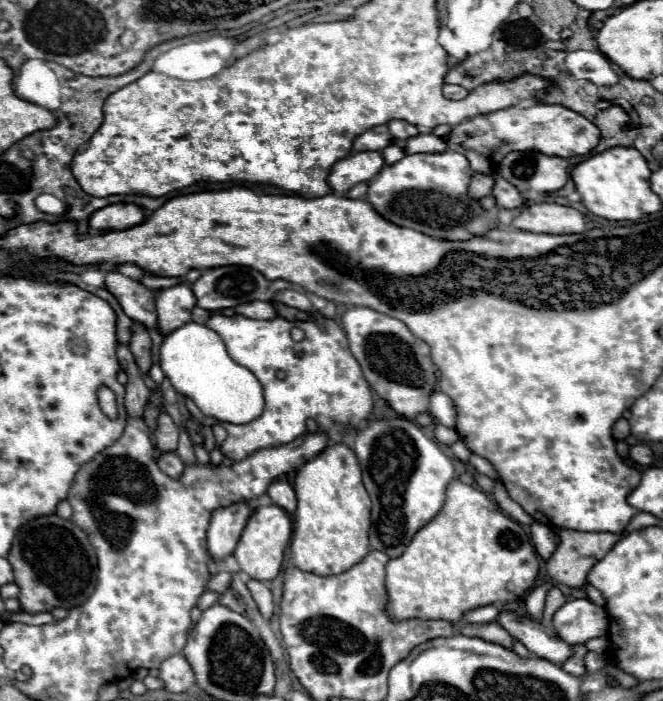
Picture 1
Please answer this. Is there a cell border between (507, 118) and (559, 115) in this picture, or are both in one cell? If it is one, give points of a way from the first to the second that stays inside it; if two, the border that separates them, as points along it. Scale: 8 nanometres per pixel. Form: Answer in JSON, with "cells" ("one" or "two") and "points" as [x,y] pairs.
{"cells":"one","points":[[507,128],[559,125]]}

